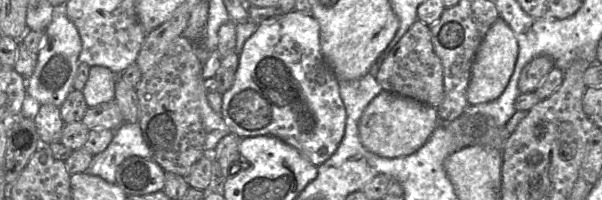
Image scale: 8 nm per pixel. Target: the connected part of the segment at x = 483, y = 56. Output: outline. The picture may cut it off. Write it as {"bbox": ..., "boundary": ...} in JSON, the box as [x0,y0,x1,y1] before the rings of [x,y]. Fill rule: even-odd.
{"bbox":[467,17,517,105],"boundary":[[[498,17],[487,31],[473,62],[467,89],[467,100],[470,105],[492,101],[502,94],[514,71],[517,56],[517,39],[509,25]]]}

